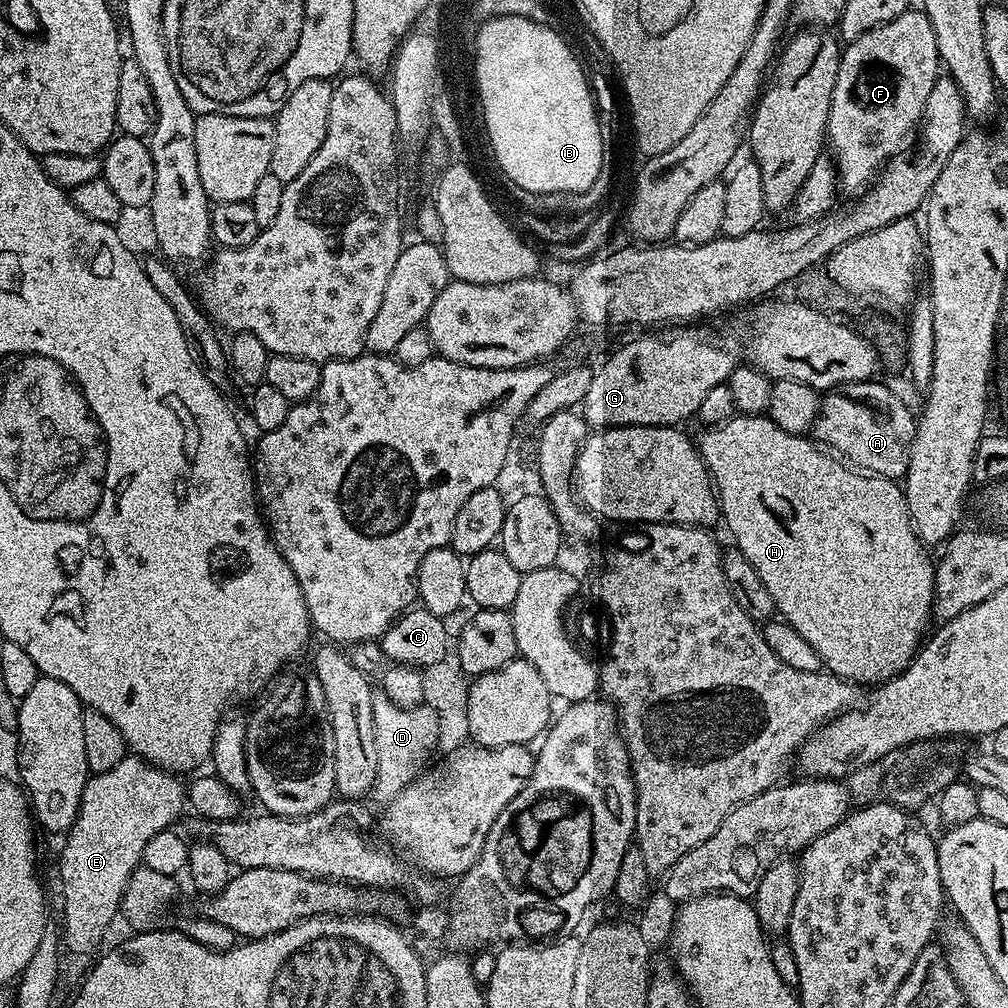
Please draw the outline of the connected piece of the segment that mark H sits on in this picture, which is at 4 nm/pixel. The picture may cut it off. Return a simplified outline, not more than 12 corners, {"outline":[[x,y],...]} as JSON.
{"outline":[[766,414],[698,440],[722,524],[827,671],[933,619],[903,487]]}

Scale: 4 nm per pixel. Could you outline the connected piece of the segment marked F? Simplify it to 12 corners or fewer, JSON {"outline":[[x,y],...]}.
{"outline":[[922,10],[847,41],[826,137],[863,193],[941,72]]}

